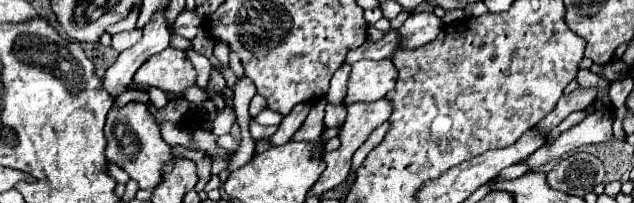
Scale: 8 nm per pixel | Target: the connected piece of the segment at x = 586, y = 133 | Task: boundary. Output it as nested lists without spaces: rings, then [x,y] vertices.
[[[597,111],[589,117],[585,117],[579,125],[561,133],[557,139],[545,141],[543,147],[539,147],[531,157],[527,157],[527,161],[521,161],[521,163],[527,165],[529,169],[537,169],[537,167],[541,167],[553,159],[559,159],[563,153],[567,153],[575,147],[609,141],[613,137],[613,129],[611,129],[613,119],[615,119],[613,113]]]

